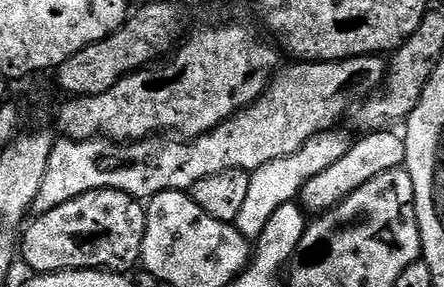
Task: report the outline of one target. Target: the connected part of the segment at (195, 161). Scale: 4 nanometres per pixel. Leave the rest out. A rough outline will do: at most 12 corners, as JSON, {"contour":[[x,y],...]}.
{"contour":[[381,56],[294,63],[193,139],[55,140],[36,202],[149,199],[331,132]]}

